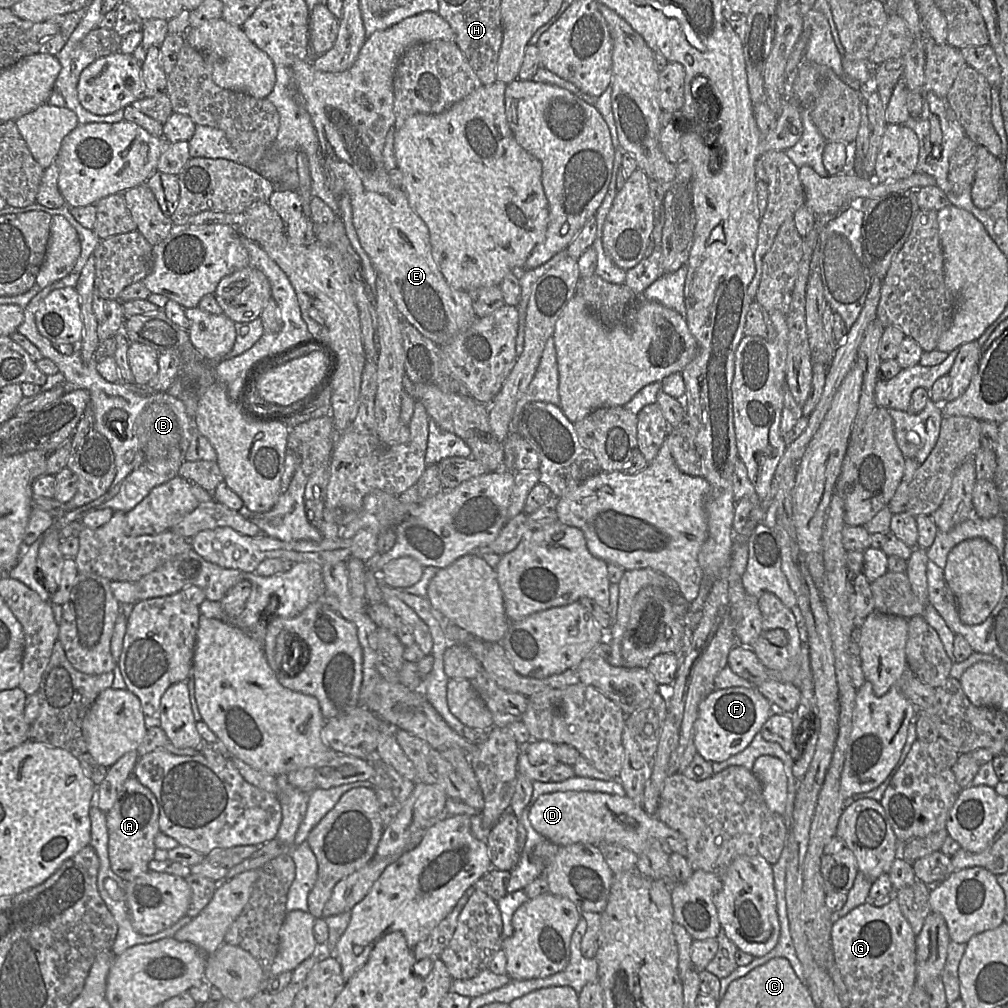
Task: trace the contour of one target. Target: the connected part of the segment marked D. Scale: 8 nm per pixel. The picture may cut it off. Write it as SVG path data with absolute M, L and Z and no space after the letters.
M556 791L540 795L530 806L527 818L539 834L558 846L574 843L616 843L637 856L653 842L659 841L670 853L686 855L686 841L676 830L669 828L656 816L648 815L627 795L588 791Z

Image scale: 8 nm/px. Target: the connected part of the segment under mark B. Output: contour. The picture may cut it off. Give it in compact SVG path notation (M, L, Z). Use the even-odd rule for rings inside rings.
M71 272L38 292L24 308L23 322L17 328L17 332L28 338L42 356L52 360L59 369L58 373L47 376L42 391L50 390L56 385L64 385L66 393L77 389L87 390L90 395L89 405L94 411L95 430L107 439L114 454L116 475L108 491L98 499L55 518L53 528L58 530L73 521L80 521L86 514L98 509L110 508L125 513L132 510L154 487L178 475L178 470L185 461L193 431L193 419L180 399L166 392L139 394L120 381L108 382L97 371L98 362L83 360L79 346L76 346L71 355L65 355L57 351L53 343L39 333L35 322L39 303L55 289L75 288L78 278L79 274Z

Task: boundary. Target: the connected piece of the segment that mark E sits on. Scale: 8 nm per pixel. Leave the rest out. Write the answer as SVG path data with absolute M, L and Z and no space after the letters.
M425 11L415 16L408 17L401 22L385 29L375 31L371 36L369 36L360 53L354 62L354 64L346 71L332 73L332 72L322 72L315 69L313 65L314 59L308 59L304 61L298 61L289 67L291 71L291 80L296 89L297 97L303 106L304 110L310 116L312 125L316 131L319 147L320 147L320 164L324 171L331 171L335 176L340 176L344 180L345 192L349 196L351 207L352 207L352 222L354 229L359 238L360 244L364 251L369 256L379 278L381 278L385 283L385 288L389 293L391 299L396 305L398 312L400 313L402 319L411 324L417 331L424 337L433 341L437 346L441 347L448 343L453 337L455 337L459 332L469 327L477 318L472 307L472 300L467 291L457 290L452 288L445 280L443 274L439 270L436 262L434 261L432 255L432 248L430 243L430 233L425 222L419 217L419 215L411 208L408 198L401 187L394 186L388 176L388 171L385 169L383 161L383 148L385 144L385 139L389 129L395 123L395 112L394 112L394 77L398 63L411 46L421 43L430 42L435 40L452 41L455 38L455 33L449 23L444 20L438 12Z

